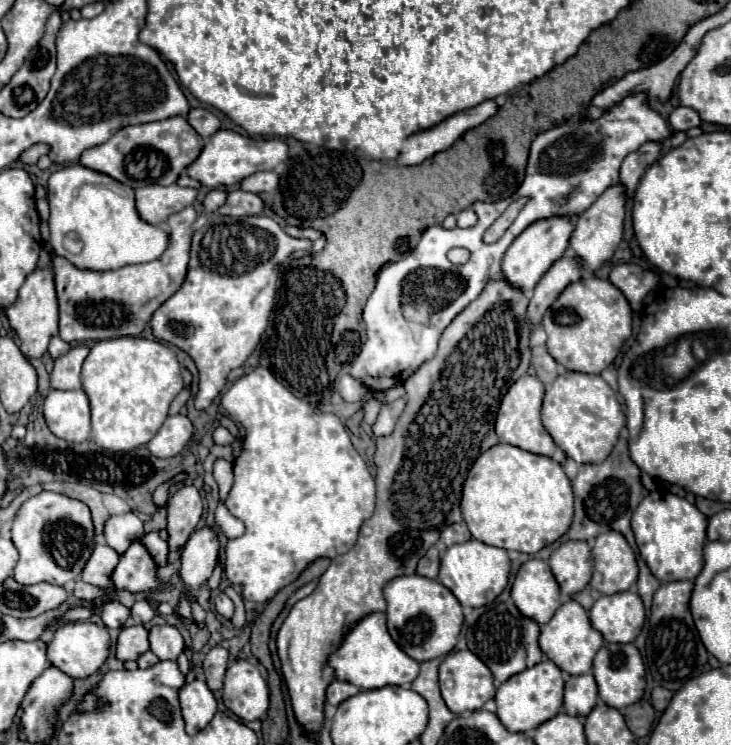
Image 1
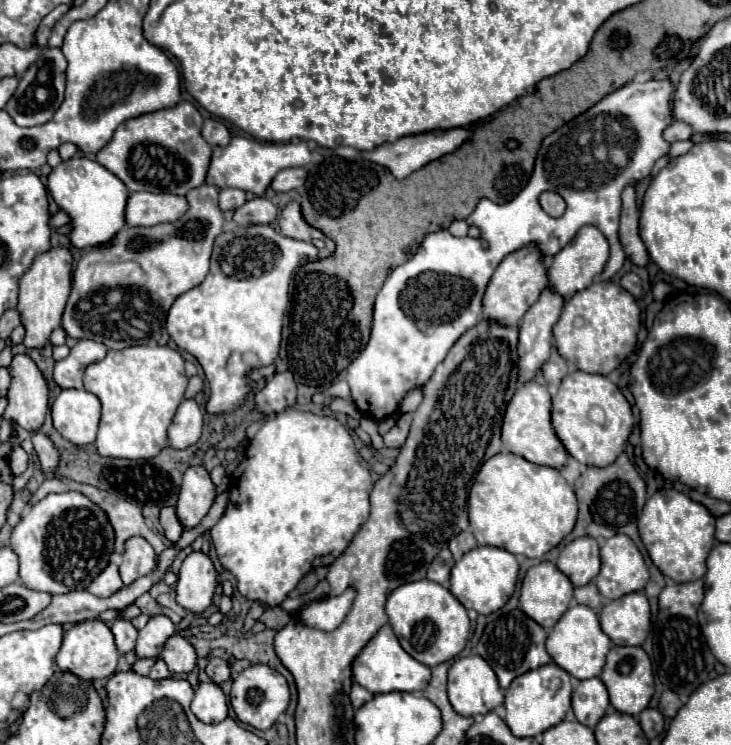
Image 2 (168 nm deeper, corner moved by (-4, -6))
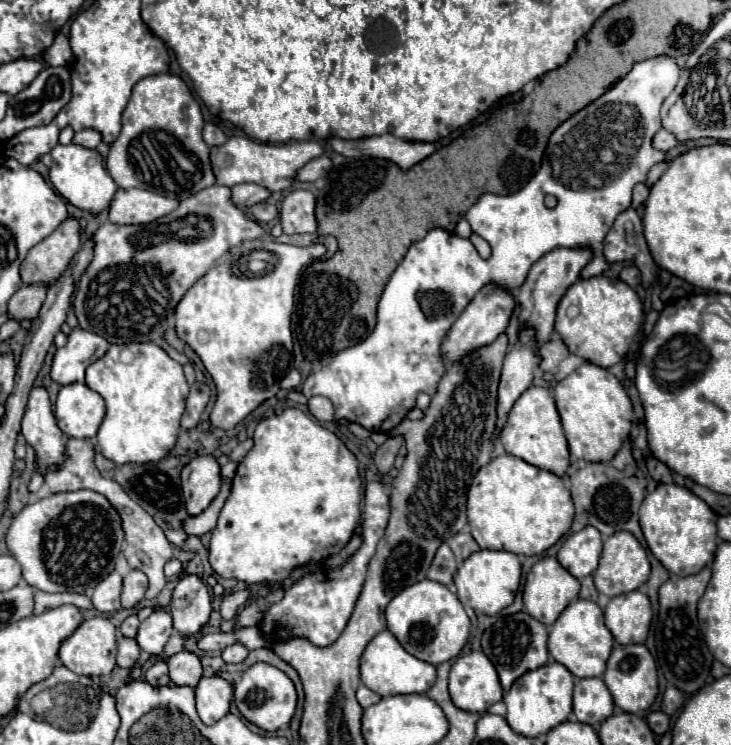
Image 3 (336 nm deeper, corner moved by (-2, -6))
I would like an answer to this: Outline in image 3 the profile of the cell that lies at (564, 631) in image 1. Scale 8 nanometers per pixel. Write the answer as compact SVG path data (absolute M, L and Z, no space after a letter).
M574 600L554 622L554 628L548 636L548 650L556 662L564 664L574 676L590 678L602 676L606 670L606 660L614 646L614 638L604 624L604 612L596 602Z

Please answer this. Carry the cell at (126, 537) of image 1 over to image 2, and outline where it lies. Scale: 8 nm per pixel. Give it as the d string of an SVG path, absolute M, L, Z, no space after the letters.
M136 536L136 538L128 538L128 542L124 544L124 552L122 552L122 564L120 564L120 576L124 584L130 584L132 580L148 574L156 564L156 552L152 550L152 546Z

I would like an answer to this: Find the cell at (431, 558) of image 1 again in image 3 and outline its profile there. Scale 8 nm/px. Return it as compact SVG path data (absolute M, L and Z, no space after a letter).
M442 544L438 548L438 552L436 552L436 556L434 556L434 562L432 562L430 570L428 570L428 578L436 580L436 582L440 582L444 586L448 586L448 584L452 584L456 568L458 568L458 564L454 560L454 554L452 554L450 546Z

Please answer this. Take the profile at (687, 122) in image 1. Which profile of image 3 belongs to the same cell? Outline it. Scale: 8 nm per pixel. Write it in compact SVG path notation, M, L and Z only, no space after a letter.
M658 130L656 132L656 136L654 136L654 140L652 140L652 146L656 148L656 150L662 150L662 152L668 152L670 148L674 148L678 142L676 142L676 138L668 132L668 130Z

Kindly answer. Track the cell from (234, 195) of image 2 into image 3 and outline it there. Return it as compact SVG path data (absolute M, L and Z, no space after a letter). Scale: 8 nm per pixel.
M238 184L232 188L232 200L240 208L248 208L248 206L266 202L270 196L272 196L272 192L258 184Z

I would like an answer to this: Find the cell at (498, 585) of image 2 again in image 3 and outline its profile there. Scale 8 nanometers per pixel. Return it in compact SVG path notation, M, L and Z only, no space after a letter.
M478 550L468 560L464 560L456 572L454 584L458 588L458 598L462 604L472 606L474 612L494 616L514 602L514 596L520 588L520 578L522 566L516 554L504 550Z

